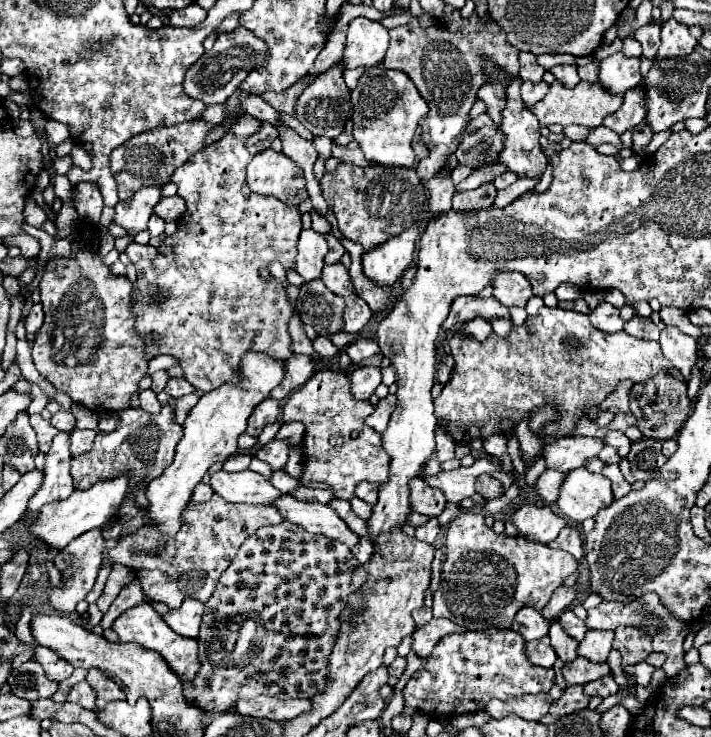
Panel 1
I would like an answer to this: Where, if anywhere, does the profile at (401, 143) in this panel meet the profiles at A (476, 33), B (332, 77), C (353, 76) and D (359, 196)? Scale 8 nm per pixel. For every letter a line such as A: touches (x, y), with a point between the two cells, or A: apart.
A: touches (415, 87)
B: touches (352, 106)
C: touches (358, 79)
D: touches (393, 166)

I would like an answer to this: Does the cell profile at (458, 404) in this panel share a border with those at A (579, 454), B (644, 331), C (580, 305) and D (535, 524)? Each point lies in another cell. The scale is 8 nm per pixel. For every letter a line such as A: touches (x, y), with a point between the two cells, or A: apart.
A: touches (557, 438)
B: touches (638, 337)
C: touches (572, 310)
D: apart

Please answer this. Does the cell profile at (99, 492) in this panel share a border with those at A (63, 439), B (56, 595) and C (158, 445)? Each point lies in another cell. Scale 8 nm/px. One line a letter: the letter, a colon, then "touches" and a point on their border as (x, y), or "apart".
A: touches (52, 502)
B: touches (80, 535)
C: touches (107, 480)

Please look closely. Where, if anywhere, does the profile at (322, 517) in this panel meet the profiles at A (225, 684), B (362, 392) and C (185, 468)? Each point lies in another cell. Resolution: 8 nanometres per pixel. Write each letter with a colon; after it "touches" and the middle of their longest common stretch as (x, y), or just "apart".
A: touches (317, 534)
B: apart
C: apart

